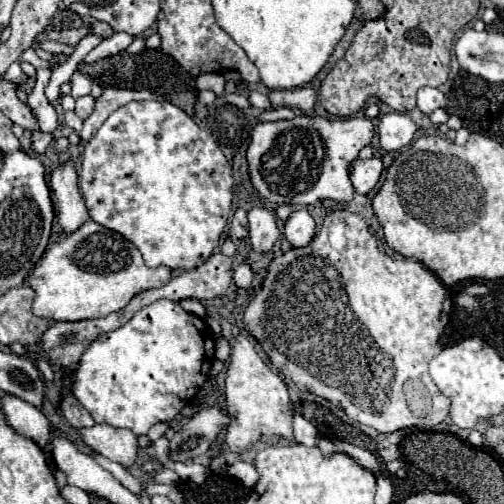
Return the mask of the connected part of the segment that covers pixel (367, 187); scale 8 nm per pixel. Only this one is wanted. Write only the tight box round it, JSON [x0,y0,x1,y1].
[351,159,383,193]

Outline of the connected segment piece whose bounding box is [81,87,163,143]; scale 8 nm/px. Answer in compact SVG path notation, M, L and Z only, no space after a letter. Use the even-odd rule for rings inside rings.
M105 89L103 95L95 101L95 111L91 113L89 119L85 119L83 123L83 129L81 129L81 141L87 143L95 131L103 125L103 121L123 103L129 103L131 101L144 101L144 100L162 100L163 98L155 93L150 92L147 89L143 90L131 90L131 89Z

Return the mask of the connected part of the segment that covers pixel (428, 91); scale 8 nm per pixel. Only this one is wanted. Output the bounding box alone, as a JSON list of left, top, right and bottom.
[417,87,447,115]

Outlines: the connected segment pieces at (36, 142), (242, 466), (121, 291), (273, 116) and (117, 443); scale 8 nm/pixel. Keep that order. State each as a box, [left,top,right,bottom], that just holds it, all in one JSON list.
[[31,133,53,155],[227,461,259,487],[27,221,171,321],[257,107,295,121],[79,425,137,467]]

